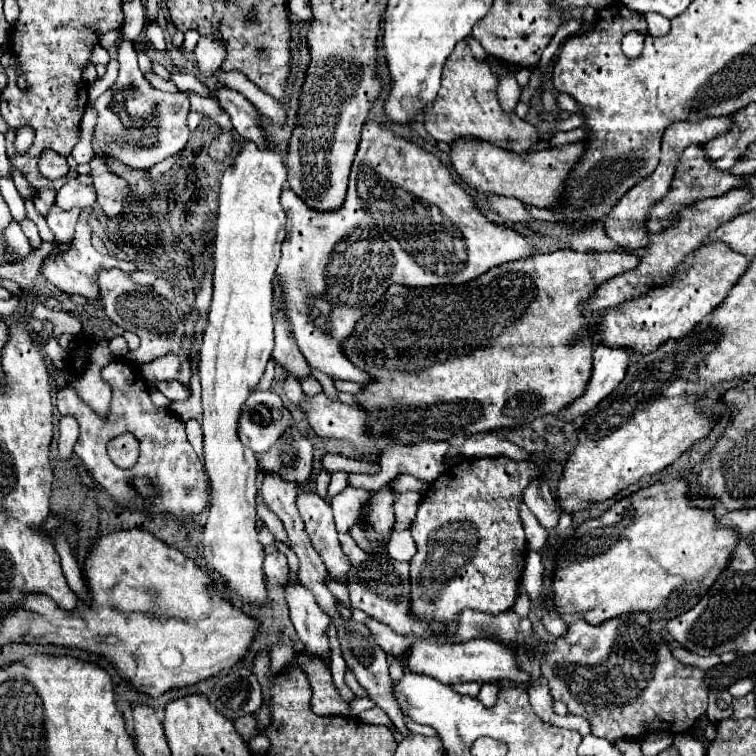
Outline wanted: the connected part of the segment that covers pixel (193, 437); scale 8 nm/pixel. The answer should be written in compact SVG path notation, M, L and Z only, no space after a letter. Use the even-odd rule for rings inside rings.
M188 419L188 441L192 443L198 457L202 457L202 429L198 419Z

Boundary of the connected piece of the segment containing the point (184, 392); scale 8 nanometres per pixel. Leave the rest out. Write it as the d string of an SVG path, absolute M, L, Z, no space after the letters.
M164 381L164 383L150 383L150 387L158 387L170 401L186 401L190 397L190 389L180 381Z

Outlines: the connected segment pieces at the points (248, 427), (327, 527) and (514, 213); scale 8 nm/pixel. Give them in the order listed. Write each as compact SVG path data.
M256 391L248 397L240 417L240 439L254 453L268 451L288 427L294 425L292 413L280 403L274 391Z
M298 491L296 507L304 519L304 529L310 537L310 543L316 549L316 553L322 557L328 575L336 581L346 583L348 569L352 565L338 543L330 505L326 505L322 497L314 491Z
M490 195L490 207L500 213L506 221L520 223L520 221L530 221L530 207L522 201L516 201L512 197L502 197L502 195Z

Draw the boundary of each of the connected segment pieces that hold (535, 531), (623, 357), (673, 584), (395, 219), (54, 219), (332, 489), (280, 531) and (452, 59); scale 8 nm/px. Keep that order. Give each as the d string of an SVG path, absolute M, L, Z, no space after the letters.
M522 505L522 513L520 513L520 517L522 517L524 531L526 531L528 547L530 547L530 549L540 551L540 549L544 547L544 535L546 535L546 533L544 533L544 529L538 525L538 521L536 521L534 513L532 513L526 505Z
M602 341L594 347L594 361L592 361L592 379L582 397L578 397L570 407L562 409L558 415L562 419L576 419L584 415L588 409L594 409L626 375L630 359L630 349L616 349L608 347Z
M674 477L658 481L636 493L616 501L604 515L584 521L572 537L566 539L556 555L554 605L558 613L578 613L590 625L598 625L610 617L648 611L654 621L668 621L692 609L724 573L736 549L738 533L732 527L720 527L714 509L694 507L688 497L688 481Z
M368 121L362 127L360 145L352 163L348 195L340 211L316 213L288 187L282 189L280 203L286 213L288 237L284 237L276 279L284 287L288 319L292 323L298 349L312 369L326 373L330 379L354 381L358 385L372 383L372 377L346 357L342 349L342 331L354 331L356 321L360 321L360 317L372 309L372 303L384 297L388 285L462 285L484 275L492 267L526 259L538 251L532 245L532 237L522 235L512 227L492 223L486 215L482 215L474 197L454 181L450 169L440 163L436 155L394 135L388 129L382 129L374 121Z
M52 207L48 211L46 221L48 221L48 227L52 229L52 233L56 237L56 243L64 243L64 245L72 243L74 227L76 227L76 221L78 221L78 213L80 213L80 209L62 211L58 207Z
M342 471L332 472L331 480L328 485L327 496L324 497L324 501L329 503L330 498L339 494L347 486L348 474Z
M260 497L256 499L256 503L258 503L258 517L266 523L266 527L270 529L270 533L272 533L280 543L284 543L284 545L290 547L290 541L288 541L288 535L286 535L286 529L284 529L284 525L282 525L282 521L264 505L264 501L262 501Z
M460 41L456 45L444 65L438 97L432 109L428 107L424 111L424 127L428 135L448 145L452 145L460 137L476 137L518 155L530 153L540 143L540 131L534 125L520 119L516 113L506 115L500 109L496 97L496 75L490 71L488 61L478 61L472 57L466 41Z

